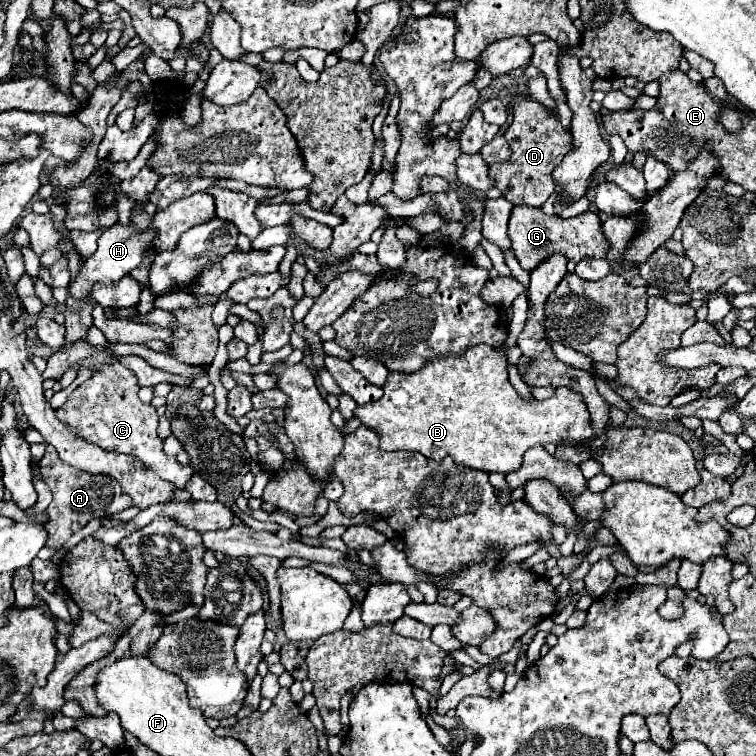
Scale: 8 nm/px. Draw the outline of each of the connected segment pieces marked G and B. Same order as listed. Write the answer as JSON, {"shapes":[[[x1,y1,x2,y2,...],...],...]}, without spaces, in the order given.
{"shapes":[[[514,206,510,222,508,222,508,236,512,240,512,250,524,270,534,270,542,260,546,260,554,252,562,252,568,260,580,262,588,256,604,258,606,250,610,248,604,234,600,218,594,210,582,212,572,218,560,218,560,216,546,216,540,208,530,206]],[[478,344,478,346,472,346,466,350,466,354,462,356,444,356,444,358,436,358,432,362,428,362,424,368,420,368,418,372,412,372,412,374,404,374,404,372,390,372,388,374,388,380,386,384,382,386,384,390,384,396,376,402,370,402,370,404,364,404,364,406,358,406,354,416,362,420,362,424,366,424,368,428,374,428,378,434,380,434,380,444,382,444,382,450,410,450,410,452,420,452,432,460,442,460,444,456,452,456,456,464,462,464,462,466,468,466,468,468,474,468,474,470,482,470,482,472,500,472,500,474,510,474,510,472,516,472,520,466,522,466,522,458,524,458,524,452,532,446,546,446,546,444,556,444,556,446,582,446,588,450,588,444,594,442,594,430,592,430,592,424,590,424,590,414,588,414,588,408,582,400,582,396,578,396,576,392,572,392,570,388,554,388,554,396,546,398,546,400,538,400,538,398,522,398,516,388,508,382,508,372,506,372,506,356,496,352,494,348,490,348,488,344]]]}

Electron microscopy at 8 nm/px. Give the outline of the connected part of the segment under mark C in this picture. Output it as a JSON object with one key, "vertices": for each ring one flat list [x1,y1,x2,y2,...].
{"vertices":[[102,364,90,380,82,382,66,400,62,408,56,410,56,416,66,422,78,436,86,438,88,442,94,442,106,450,130,454,146,468,150,468,156,476,162,480,168,480,176,484,178,488,184,488,188,478,192,476,190,466,182,466,176,456,168,456,162,446,164,440,158,436,158,414,154,406,144,404,138,398,138,378,132,370,116,368,112,364]]}

